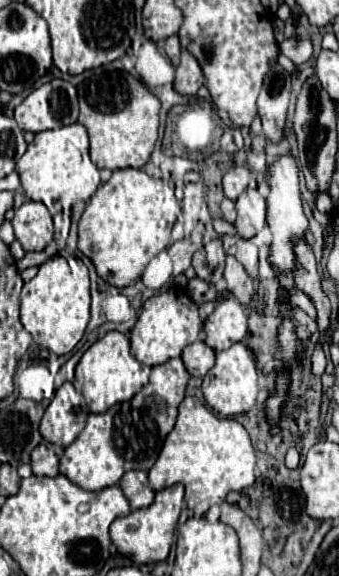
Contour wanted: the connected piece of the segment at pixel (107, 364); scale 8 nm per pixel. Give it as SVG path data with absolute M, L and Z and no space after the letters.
M108 332L96 340L80 358L76 366L74 388L84 396L90 412L106 412L114 404L130 400L146 382L150 366L138 362L130 354L130 340L122 332Z

